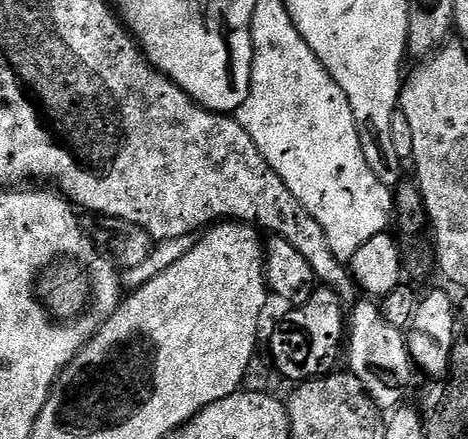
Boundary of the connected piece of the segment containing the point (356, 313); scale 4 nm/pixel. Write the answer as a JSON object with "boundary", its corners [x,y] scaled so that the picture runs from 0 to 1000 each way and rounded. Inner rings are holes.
{"boundary":[[[769,681],[748,704],[746,754],[737,765],[737,820],[739,811],[750,827],[750,854],[776,872],[778,888],[808,929],[842,934],[863,918],[861,900],[878,875],[878,847],[882,850],[878,809],[870,802],[870,777],[855,749],[823,733],[818,704],[799,681]]]}

